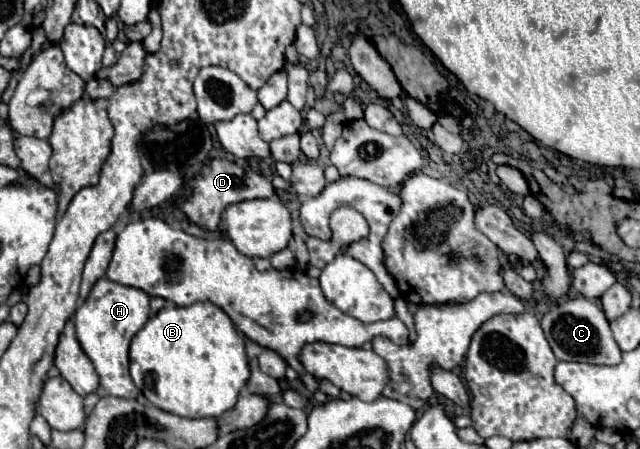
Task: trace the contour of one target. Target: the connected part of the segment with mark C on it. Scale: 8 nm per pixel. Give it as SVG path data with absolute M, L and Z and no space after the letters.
M586 298L566 300L554 306L554 310L546 312L540 320L544 336L556 354L558 360L564 362L588 362L588 364L618 364L620 362L620 348L610 332L608 320L600 306Z

